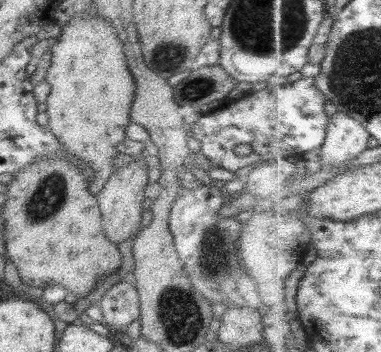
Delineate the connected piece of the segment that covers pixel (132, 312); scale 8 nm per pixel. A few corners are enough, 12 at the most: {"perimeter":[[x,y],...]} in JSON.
{"perimeter":[[132,277],[121,279],[98,302],[111,333],[140,317]]}

